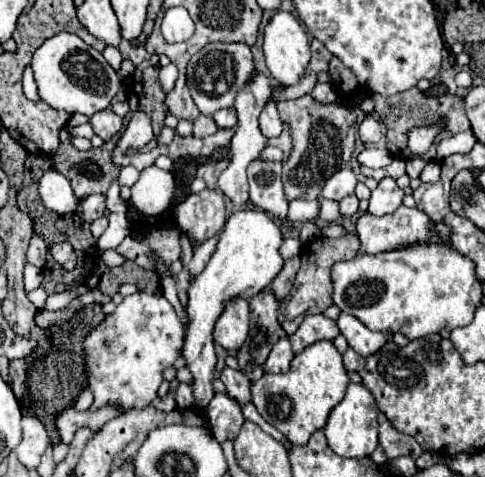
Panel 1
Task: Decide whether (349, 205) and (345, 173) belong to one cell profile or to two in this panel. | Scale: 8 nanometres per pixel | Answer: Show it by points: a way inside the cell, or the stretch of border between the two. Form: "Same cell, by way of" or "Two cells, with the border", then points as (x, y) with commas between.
Two cells, with the border (338, 201), (354, 193)

